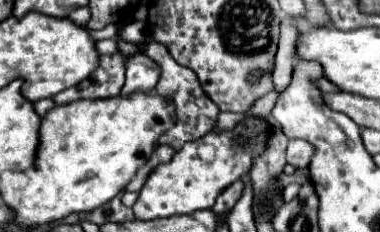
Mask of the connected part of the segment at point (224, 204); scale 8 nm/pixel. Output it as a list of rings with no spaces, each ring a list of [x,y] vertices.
[[[236,180],[236,182],[232,182],[230,186],[226,186],[226,188],[218,194],[216,204],[214,204],[216,216],[218,216],[218,214],[224,214],[224,212],[230,212],[230,210],[234,208],[234,204],[238,202],[238,198],[242,196],[242,188],[244,188],[242,182]]]

